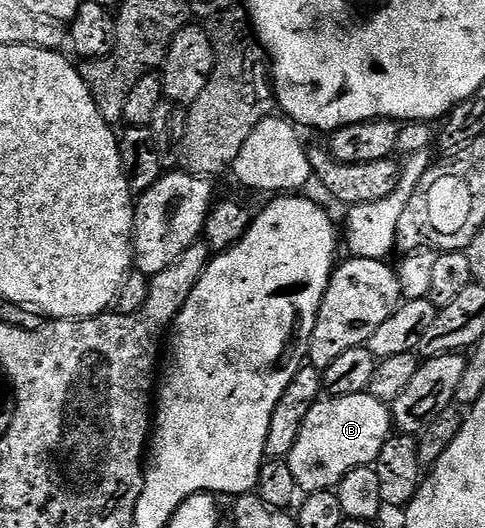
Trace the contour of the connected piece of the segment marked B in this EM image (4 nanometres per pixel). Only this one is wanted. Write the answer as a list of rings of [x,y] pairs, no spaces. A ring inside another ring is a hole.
[[[368,392],[318,400],[315,406],[311,406],[311,414],[307,414],[307,418],[303,421],[303,430],[299,430],[299,439],[295,441],[295,446],[287,457],[291,474],[295,474],[298,489],[305,494],[328,492],[336,489],[341,479],[351,470],[376,465],[379,450],[383,450],[394,428],[390,405],[379,402],[379,398],[370,396]]]

